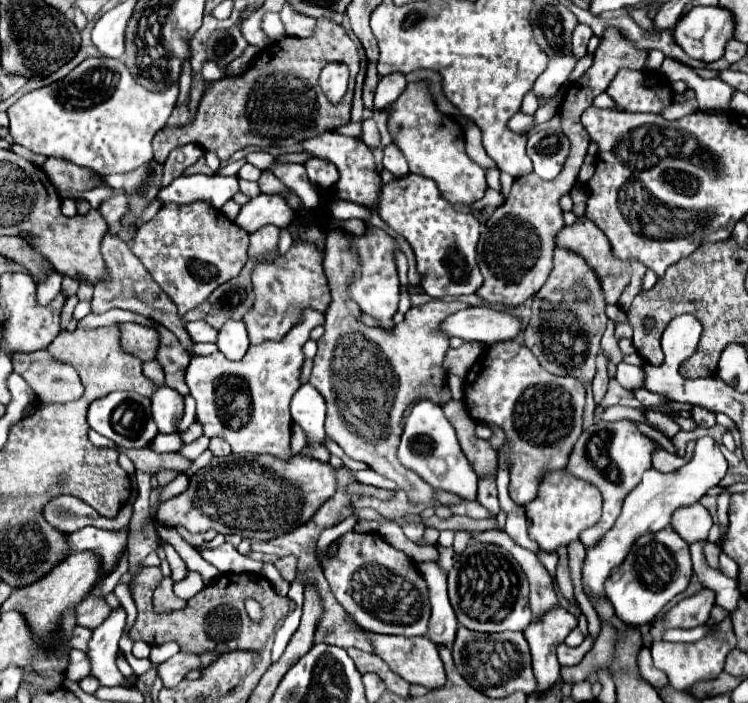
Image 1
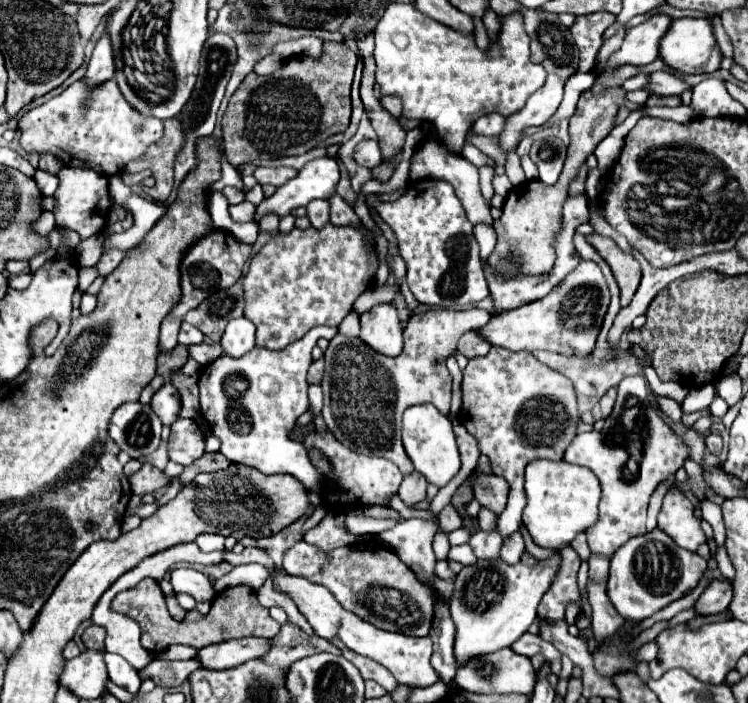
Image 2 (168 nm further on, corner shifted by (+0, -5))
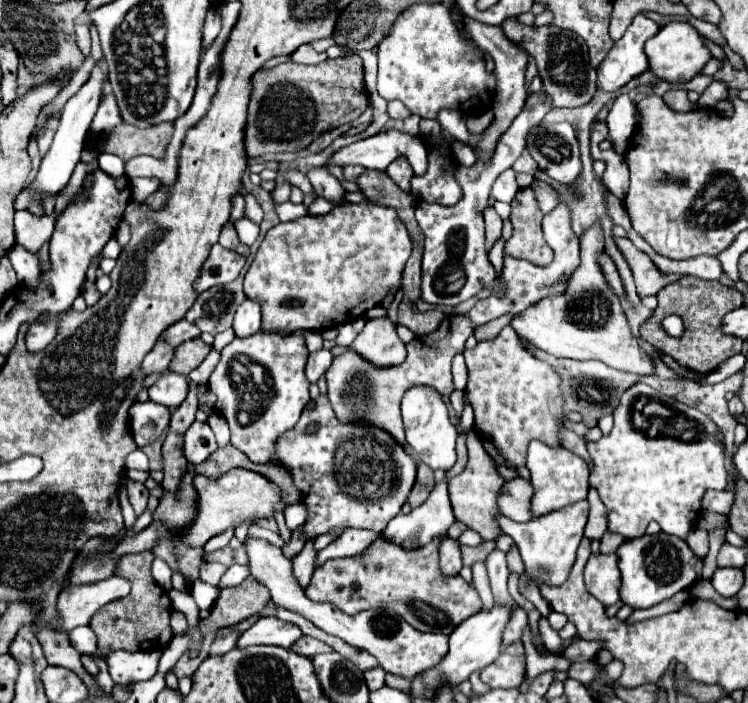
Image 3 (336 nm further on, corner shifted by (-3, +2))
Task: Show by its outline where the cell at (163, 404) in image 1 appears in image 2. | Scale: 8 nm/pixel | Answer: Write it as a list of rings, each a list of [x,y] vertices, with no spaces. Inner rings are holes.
[[[164,383],[150,401],[154,413],[160,417],[162,425],[170,427],[180,415],[180,395],[172,383]]]

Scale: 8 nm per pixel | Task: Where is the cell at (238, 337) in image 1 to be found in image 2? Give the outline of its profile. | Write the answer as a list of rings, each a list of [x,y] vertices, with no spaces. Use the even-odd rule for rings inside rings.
[[[240,317],[240,319],[232,319],[228,325],[226,325],[226,331],[220,339],[220,345],[224,349],[226,355],[232,355],[234,359],[246,355],[248,351],[254,349],[254,325]]]

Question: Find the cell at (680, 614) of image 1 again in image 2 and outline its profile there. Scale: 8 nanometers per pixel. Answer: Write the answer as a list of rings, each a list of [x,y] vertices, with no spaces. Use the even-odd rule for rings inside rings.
[[[714,579],[704,589],[704,593],[700,595],[694,609],[696,609],[698,615],[714,615],[714,613],[726,611],[730,601],[732,601],[732,585],[730,585],[730,581]]]

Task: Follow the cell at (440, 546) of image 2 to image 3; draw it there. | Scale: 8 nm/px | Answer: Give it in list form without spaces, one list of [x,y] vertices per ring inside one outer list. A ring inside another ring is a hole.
[[[449,536],[443,538],[439,554],[441,554],[441,572],[443,572],[443,576],[457,576],[459,570],[463,568],[457,540],[453,540]]]

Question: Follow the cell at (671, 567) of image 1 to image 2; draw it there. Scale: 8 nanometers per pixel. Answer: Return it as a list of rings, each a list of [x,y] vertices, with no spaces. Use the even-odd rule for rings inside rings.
[[[654,529],[646,535],[632,537],[624,543],[610,561],[610,577],[608,577],[608,599],[616,607],[616,611],[632,623],[640,623],[672,601],[688,595],[702,573],[706,571],[706,559],[698,553],[686,551],[674,543],[662,529]]]

